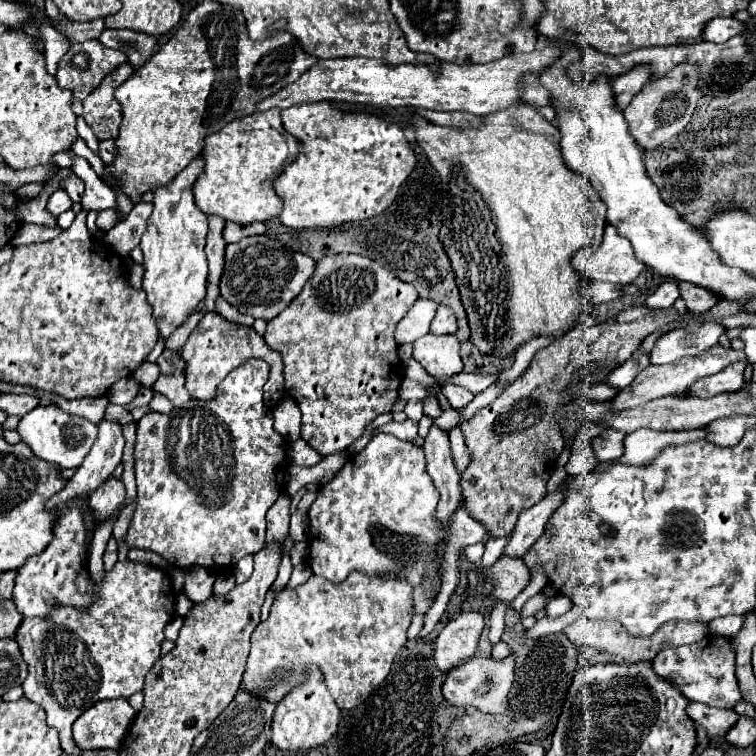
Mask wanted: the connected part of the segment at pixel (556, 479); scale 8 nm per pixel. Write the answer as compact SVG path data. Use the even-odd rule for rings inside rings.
M557 467L551 474L551 477L547 483L547 494L553 493L557 487L564 481L567 477L567 472L564 467Z

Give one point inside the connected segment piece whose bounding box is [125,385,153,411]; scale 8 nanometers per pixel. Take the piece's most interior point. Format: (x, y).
(143, 398)

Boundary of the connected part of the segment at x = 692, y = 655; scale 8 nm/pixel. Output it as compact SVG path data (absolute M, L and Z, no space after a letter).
M707 635L693 645L661 649L653 659L653 671L673 683L689 701L701 701L711 707L735 707L741 699L735 679L735 653L727 637Z

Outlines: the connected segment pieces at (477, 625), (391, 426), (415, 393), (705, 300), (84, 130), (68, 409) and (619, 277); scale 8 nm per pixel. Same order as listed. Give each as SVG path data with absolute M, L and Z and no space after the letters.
M479 611L461 613L457 619L453 619L435 641L437 667L441 671L449 671L461 659L473 657L483 625L483 615Z
M407 419L403 423L395 423L393 421L393 423L387 423L387 425L374 430L373 435L378 432L391 433L391 435L403 439L403 441L413 441L418 436L418 423L411 421L411 419Z
M403 379L401 389L399 389L399 395L401 395L401 399L405 399L405 401L411 401L411 399L419 399L419 401L423 401L423 397L425 397L425 389L423 389L419 383L415 383L415 381Z
M681 281L679 289L681 289L681 297L687 303L687 309L693 313L703 313L703 311L711 309L713 305L717 305L717 301L719 301L719 297L715 293L703 289L699 285L691 285L687 281Z
M82 116L77 117L76 130L78 135L87 144L87 147L89 147L89 149L91 149L91 151L97 155L97 153L99 153L99 141Z
M31 387L39 397L43 399L49 399L53 401L57 407L61 407L65 413L71 413L71 415L81 415L93 423L99 423L103 419L103 413L105 413L105 407L109 403L107 397L95 397L95 399L75 399L75 401L65 401L65 397L59 397L59 395L53 395L53 393L45 393L43 389L35 389Z
M613 225L605 227L603 241L595 251L581 247L571 259L571 267L581 277L593 281L609 281L615 285L633 283L645 267L635 257L631 241L621 237Z

